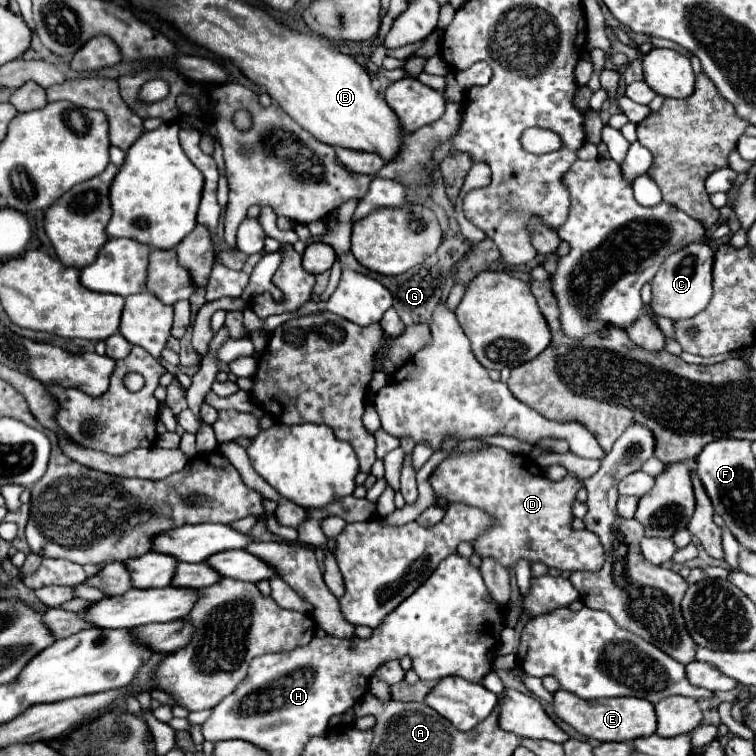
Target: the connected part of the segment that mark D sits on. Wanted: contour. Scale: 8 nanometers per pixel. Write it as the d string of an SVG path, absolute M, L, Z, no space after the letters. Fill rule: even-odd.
M486 447L482 451L468 451L458 455L448 455L432 473L430 483L436 491L438 505L446 507L448 503L468 503L474 507L484 509L486 513L496 517L496 525L480 535L474 541L474 551L480 557L494 557L504 567L514 567L518 559L528 559L530 563L542 561L548 567L556 567L562 571L598 571L604 563L604 551L600 545L600 539L592 535L590 531L574 531L570 527L574 515L572 515L572 501L582 487L582 479L574 473L566 473L562 481L550 481L542 473L542 469L536 465L534 459L526 455L514 455L500 447Z

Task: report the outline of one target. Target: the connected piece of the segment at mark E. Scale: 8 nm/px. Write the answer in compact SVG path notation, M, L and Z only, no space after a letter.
M560 689L554 693L554 711L562 721L574 727L580 735L596 741L634 741L638 737L646 737L656 731L654 705L648 703L646 699L614 697L614 699L584 701L574 693Z

